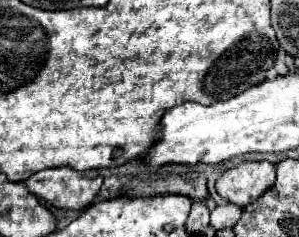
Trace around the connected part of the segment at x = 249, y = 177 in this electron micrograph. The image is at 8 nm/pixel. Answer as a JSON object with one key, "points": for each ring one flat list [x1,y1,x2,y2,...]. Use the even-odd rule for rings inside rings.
{"points":[[244,161,224,171,216,191,228,203,246,207,262,197,276,181,276,165,270,161]]}

